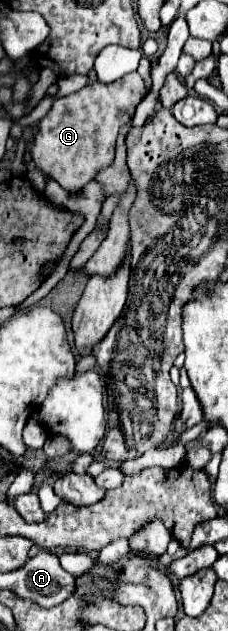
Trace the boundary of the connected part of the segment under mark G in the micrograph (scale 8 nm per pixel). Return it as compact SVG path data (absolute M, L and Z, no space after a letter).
M133 71L113 83L97 79L81 91L55 99L49 113L41 119L31 147L35 165L43 173L51 175L63 189L79 191L85 183L93 181L101 169L113 163L119 129L133 119L135 109L145 95L145 81L137 71Z

